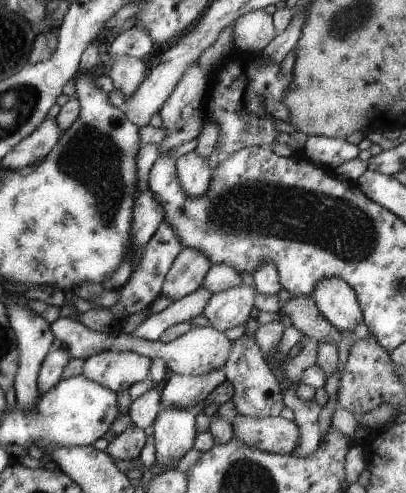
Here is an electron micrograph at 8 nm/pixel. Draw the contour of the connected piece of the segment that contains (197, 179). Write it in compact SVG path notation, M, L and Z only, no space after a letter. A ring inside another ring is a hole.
M194 150L175 162L179 187L187 197L201 197L210 184L208 160L194 154Z

